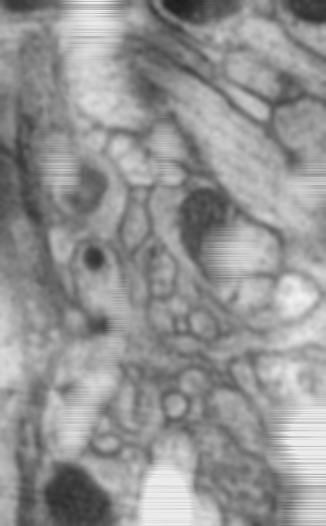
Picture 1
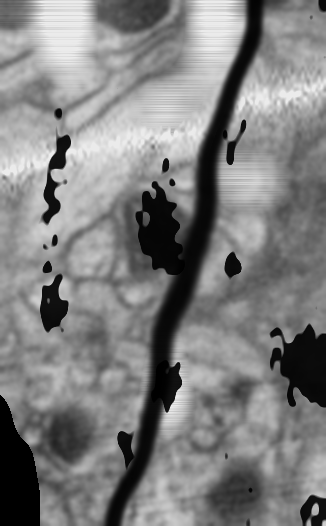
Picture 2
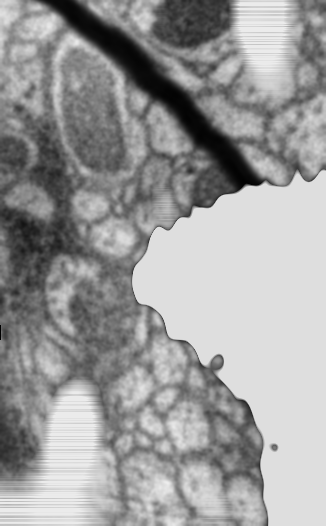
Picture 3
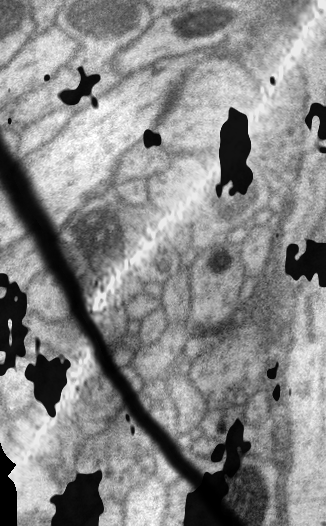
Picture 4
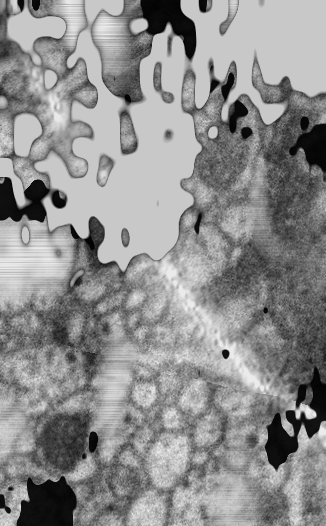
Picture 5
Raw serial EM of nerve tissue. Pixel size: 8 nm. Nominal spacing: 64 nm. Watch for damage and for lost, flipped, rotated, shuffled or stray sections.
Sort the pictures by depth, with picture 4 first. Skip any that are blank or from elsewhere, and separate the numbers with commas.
4, 1, 2, 5, 3

